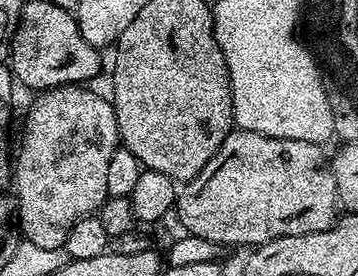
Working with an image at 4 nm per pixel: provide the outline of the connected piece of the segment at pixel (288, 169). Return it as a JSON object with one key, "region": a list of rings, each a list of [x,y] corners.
{"region":[[[232,130],[225,138],[225,142],[221,142],[217,154],[213,154],[213,158],[209,158],[209,162],[205,162],[201,174],[197,174],[182,185],[181,191],[177,196],[177,209],[180,222],[185,224],[185,229],[189,231],[190,235],[197,238],[209,238],[209,242],[217,242],[221,246],[227,246],[227,244],[258,246],[268,244],[273,238],[329,230],[337,219],[335,208],[337,209],[337,205],[339,204],[339,195],[337,194],[337,186],[335,185],[335,175],[331,172],[328,157],[323,157],[323,151],[324,149],[320,145],[310,144],[309,142],[290,140],[289,138],[273,138],[272,136],[257,134],[256,132]]]}

